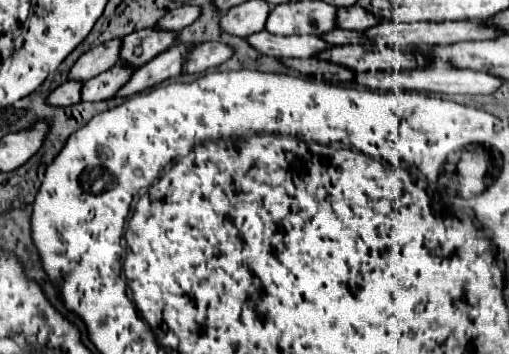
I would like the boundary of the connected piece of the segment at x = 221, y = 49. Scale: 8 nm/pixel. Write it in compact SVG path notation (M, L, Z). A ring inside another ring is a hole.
M203 42L197 44L193 54L189 54L183 72L203 72L207 68L215 68L233 56L233 48L223 42Z

